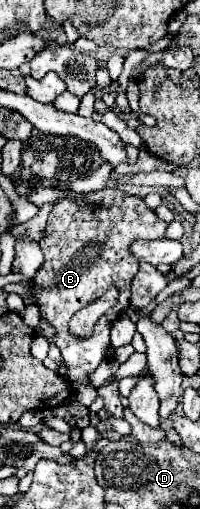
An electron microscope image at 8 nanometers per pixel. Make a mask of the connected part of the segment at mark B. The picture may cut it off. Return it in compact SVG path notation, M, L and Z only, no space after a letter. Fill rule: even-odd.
M103 189L85 197L99 203L99 207L95 211L81 211L75 201L61 199L51 209L45 229L47 235L39 241L45 261L33 279L33 295L37 299L41 321L47 321L55 329L51 341L63 353L69 379L79 385L89 383L89 373L103 361L105 349L111 343L109 331L113 323L129 307L131 281L139 271L139 261L129 253L129 243L133 239L161 239L167 229L167 223L157 219L141 197L127 195L119 189ZM113 283L119 285L119 301L95 323L93 335L87 339L71 335L69 319L89 301L101 297Z

